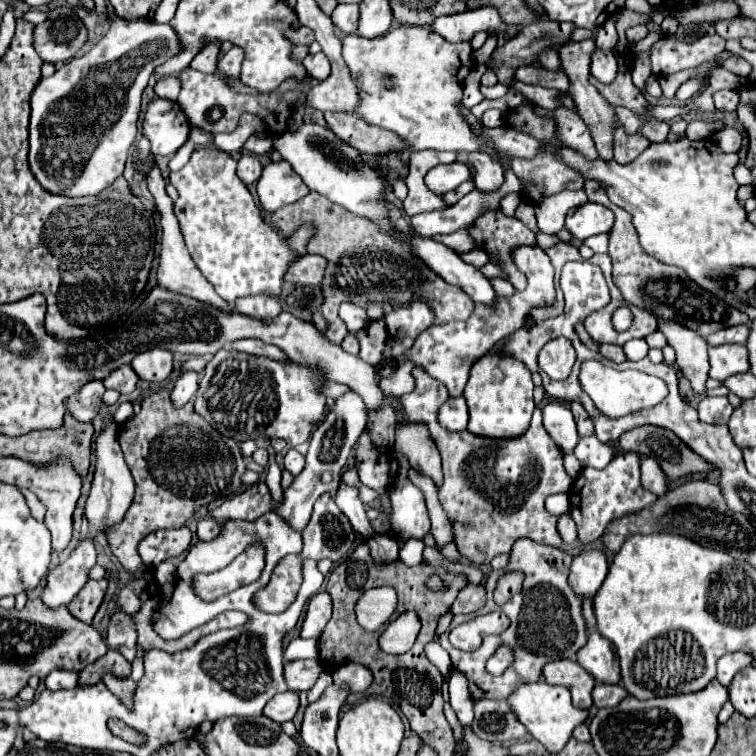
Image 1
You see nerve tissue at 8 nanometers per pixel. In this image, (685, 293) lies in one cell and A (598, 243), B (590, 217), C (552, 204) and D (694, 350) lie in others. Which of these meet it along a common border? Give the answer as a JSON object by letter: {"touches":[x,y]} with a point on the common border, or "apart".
{"A":{"touches":[607,242]},"B":{"touches":[608,208]},"C":{"touches":[586,194]},"D":{"touches":[683,324]}}

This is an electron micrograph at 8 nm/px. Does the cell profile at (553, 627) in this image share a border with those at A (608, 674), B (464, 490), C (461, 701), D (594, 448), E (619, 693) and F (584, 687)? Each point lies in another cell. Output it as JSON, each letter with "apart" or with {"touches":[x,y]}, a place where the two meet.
{"A":{"touches":[582,646]},"B":{"touches":[535,541]},"C":{"touches":[467,680]},"D":"apart","E":"apart","F":{"touches":[554,660]}}

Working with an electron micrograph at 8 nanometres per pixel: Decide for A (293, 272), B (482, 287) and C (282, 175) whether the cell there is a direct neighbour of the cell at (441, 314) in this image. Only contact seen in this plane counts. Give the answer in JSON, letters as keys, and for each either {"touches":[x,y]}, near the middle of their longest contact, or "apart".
{"A":{"touches":[325,264]},"B":{"touches":[437,272]},"C":{"touches":[290,203]}}

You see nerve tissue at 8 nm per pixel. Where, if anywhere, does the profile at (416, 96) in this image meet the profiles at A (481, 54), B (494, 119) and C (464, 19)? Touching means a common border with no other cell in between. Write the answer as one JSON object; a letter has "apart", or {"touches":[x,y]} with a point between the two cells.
{"A":{"touches":[473,57]},"B":{"touches":[493,127]},"C":{"touches":[445,38]}}

